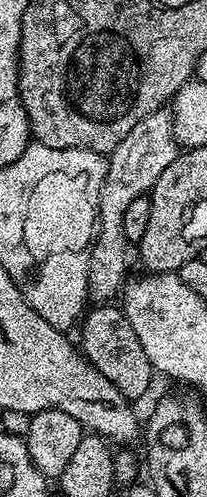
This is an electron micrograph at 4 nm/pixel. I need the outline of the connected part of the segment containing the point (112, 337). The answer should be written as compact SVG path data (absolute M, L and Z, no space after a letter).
M98 303L93 308L80 321L80 330L82 329L80 352L92 363L92 367L96 367L96 371L100 371L100 375L104 375L104 379L108 379L108 383L112 383L112 387L116 387L116 391L120 391L120 395L124 395L131 403L137 402L137 397L144 396L149 391L150 384L156 380L152 363L148 363L148 355L144 355L144 347L140 347L140 339L136 339L136 331L132 331L132 323L128 323L125 313L117 304Z

